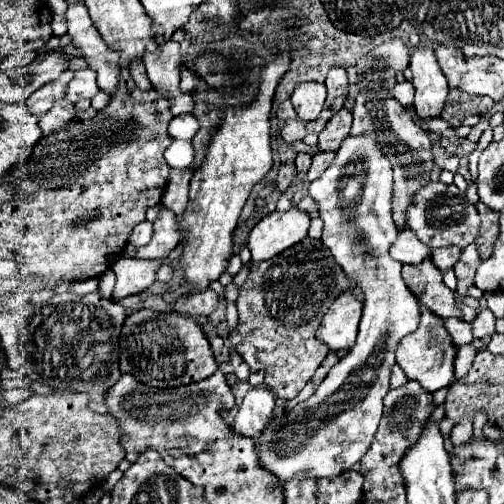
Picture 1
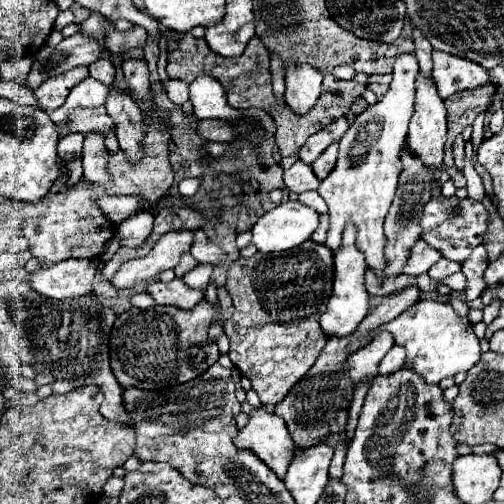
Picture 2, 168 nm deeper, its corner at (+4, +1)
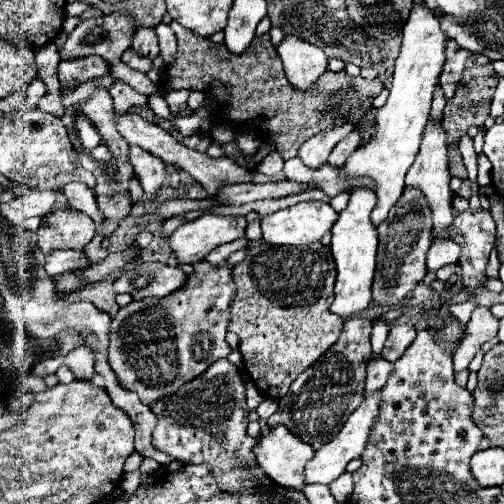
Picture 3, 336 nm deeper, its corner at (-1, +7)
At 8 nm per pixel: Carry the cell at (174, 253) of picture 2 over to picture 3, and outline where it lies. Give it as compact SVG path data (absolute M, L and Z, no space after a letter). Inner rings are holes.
M204 214L194 222L186 222L182 228L174 230L168 244L180 264L196 264L216 246L242 238L244 230L244 216Z

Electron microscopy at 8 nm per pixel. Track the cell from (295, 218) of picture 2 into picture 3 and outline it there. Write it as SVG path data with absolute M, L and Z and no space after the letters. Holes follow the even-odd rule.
M298 202L290 208L264 216L262 236L268 244L308 246L318 242L336 222L338 212L326 202Z

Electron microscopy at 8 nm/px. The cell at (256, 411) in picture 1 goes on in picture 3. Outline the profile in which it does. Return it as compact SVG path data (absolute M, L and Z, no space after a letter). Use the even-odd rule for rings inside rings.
M284 424L262 432L254 446L260 468L280 486L304 488L304 466L314 456L314 448L296 438Z

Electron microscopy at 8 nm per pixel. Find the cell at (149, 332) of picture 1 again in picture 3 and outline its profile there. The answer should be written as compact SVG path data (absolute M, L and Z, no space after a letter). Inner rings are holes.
M202 260L194 264L194 274L188 276L188 284L182 286L178 292L172 292L162 300L138 300L138 302L134 300L128 306L120 308L110 322L110 334L108 334L110 336L108 360L120 384L136 392L144 404L150 404L164 396L174 394L182 384L206 372L216 360L226 358L230 346L226 344L224 336L230 320L232 298L234 298L234 282L230 276L230 266L224 264L216 268Z

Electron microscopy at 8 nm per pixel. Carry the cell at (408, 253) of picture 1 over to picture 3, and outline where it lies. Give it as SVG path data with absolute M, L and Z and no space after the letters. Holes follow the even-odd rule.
M450 238L434 240L428 250L428 256L426 256L428 272L436 272L438 268L442 268L446 264L458 262L458 258L460 258L460 246L456 242L452 242Z

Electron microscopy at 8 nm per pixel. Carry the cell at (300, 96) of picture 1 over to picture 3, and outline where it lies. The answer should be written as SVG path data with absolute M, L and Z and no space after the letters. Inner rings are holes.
M286 36L276 52L284 64L286 78L298 92L306 92L326 70L328 58L322 48L294 36Z

